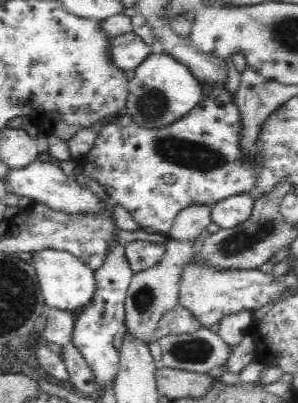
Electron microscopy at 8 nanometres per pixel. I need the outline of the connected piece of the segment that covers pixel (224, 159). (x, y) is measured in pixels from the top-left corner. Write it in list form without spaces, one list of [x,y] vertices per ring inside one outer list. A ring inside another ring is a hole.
[[[200,82],[201,84],[201,98],[197,102],[195,108],[191,108],[185,116],[177,118],[173,124],[169,126],[161,126],[161,128],[145,128],[144,126],[139,126],[129,113],[121,114],[121,116],[116,116],[114,119],[107,119],[104,122],[101,130],[97,133],[95,138],[95,143],[88,150],[88,152],[79,157],[70,157],[75,164],[75,168],[79,168],[81,173],[86,178],[94,179],[99,183],[100,186],[103,186],[103,190],[107,193],[107,196],[110,196],[112,202],[116,202],[119,206],[123,206],[125,210],[129,211],[129,214],[133,216],[135,222],[139,224],[139,228],[143,229],[148,233],[159,233],[167,235],[170,228],[172,227],[175,217],[188,206],[191,205],[207,205],[211,206],[215,203],[218,203],[220,200],[229,198],[230,196],[235,196],[238,194],[251,195],[252,190],[256,185],[256,176],[258,175],[260,166],[264,163],[263,160],[260,160],[258,152],[253,152],[253,154],[248,154],[244,152],[240,147],[241,144],[241,129],[242,129],[242,118],[239,112],[239,107],[236,105],[236,99],[234,98],[235,94],[229,92],[225,88],[225,84],[222,82],[215,82],[215,86],[210,86],[211,82]]]

